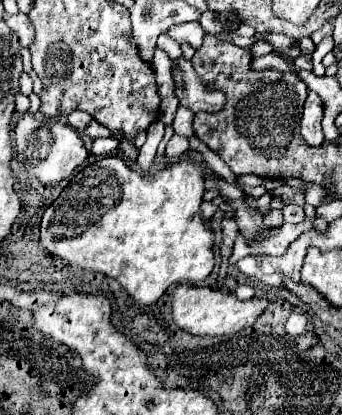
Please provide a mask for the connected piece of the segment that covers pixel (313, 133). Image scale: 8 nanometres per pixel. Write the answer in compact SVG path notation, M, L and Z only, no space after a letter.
M309 91L305 107L303 107L303 117L301 117L301 137L309 145L321 145L323 143L321 119L323 119L321 99L319 99L319 95L315 91Z

